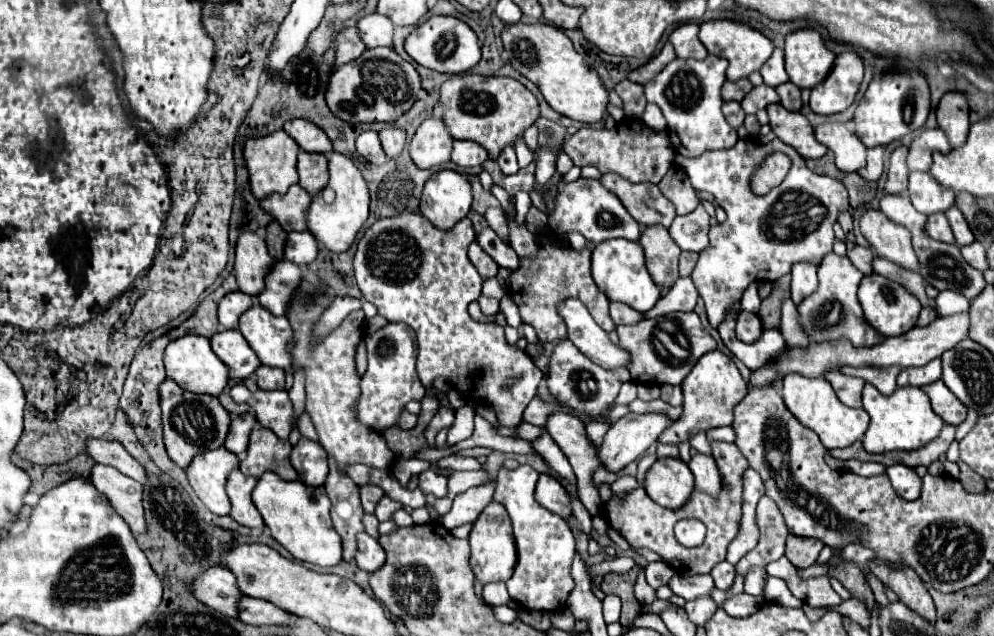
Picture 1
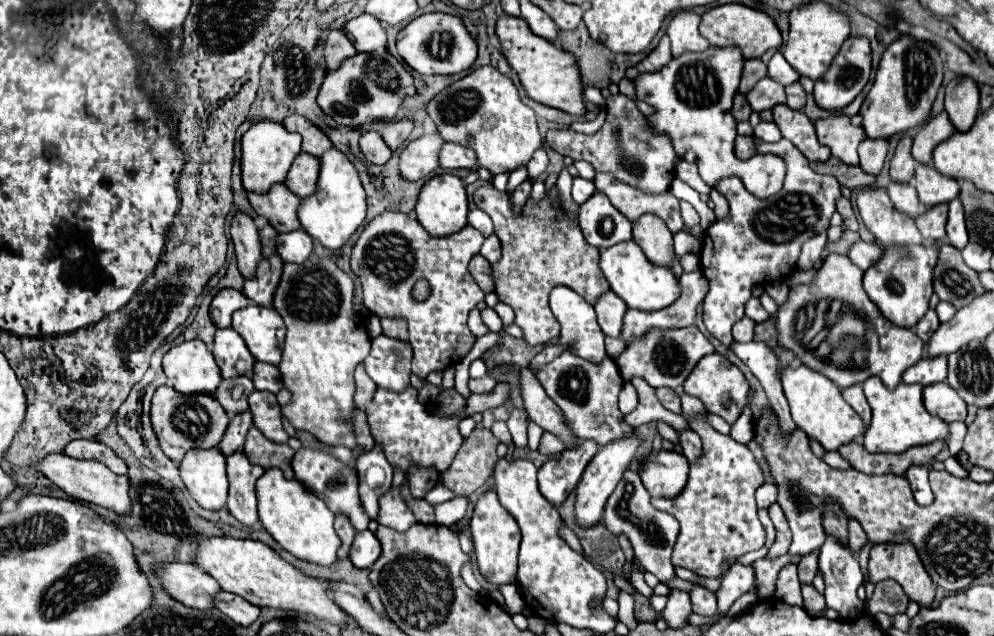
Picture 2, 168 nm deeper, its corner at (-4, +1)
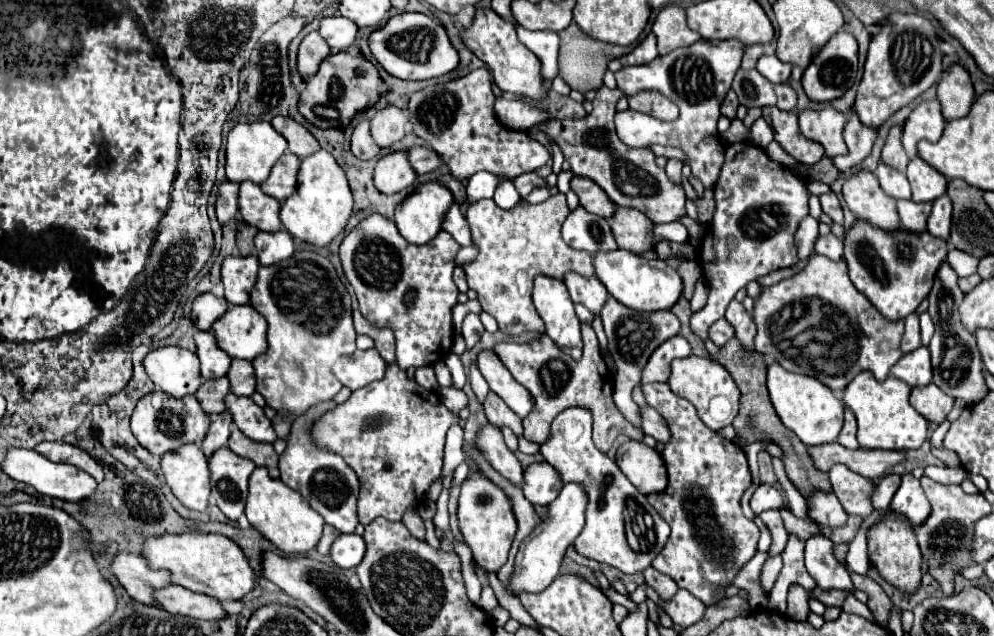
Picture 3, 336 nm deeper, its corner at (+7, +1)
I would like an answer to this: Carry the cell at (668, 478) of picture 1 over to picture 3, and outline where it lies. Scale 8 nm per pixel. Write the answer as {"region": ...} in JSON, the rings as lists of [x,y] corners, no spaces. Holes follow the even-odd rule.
{"region":[[[631,440],[617,450],[617,464],[621,472],[631,480],[631,484],[643,492],[653,494],[665,488],[665,462],[655,448],[643,442]]]}

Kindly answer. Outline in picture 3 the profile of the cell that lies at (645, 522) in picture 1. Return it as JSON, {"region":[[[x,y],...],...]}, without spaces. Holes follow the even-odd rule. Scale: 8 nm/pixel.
{"region":[[[669,384],[641,386],[645,400],[669,424],[673,438],[665,444],[663,460],[669,484],[663,492],[649,494],[649,504],[671,526],[671,536],[653,568],[671,576],[679,588],[689,590],[703,604],[717,602],[743,564],[757,552],[759,528],[741,512],[739,500],[751,488],[751,470],[741,446],[721,438],[697,416],[691,402],[671,392]]]}

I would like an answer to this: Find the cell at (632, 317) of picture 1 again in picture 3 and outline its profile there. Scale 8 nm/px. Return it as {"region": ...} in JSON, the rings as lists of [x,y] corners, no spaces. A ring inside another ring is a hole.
{"region":[[[569,272],[565,274],[563,278],[569,294],[571,294],[571,300],[575,304],[583,304],[585,308],[589,308],[593,314],[601,314],[601,308],[605,306],[609,294],[607,294],[607,288],[599,282],[597,276],[591,276],[591,278],[583,278],[575,272]]]}

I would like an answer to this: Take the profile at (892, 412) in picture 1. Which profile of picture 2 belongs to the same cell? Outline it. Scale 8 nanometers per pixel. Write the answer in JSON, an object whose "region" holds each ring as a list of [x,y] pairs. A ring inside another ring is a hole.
{"region":[[[878,376],[868,378],[864,384],[864,396],[872,408],[872,422],[864,434],[864,448],[868,452],[904,452],[918,444],[930,444],[948,436],[948,424],[936,416],[930,416],[922,404],[922,386],[904,384],[888,390]]]}

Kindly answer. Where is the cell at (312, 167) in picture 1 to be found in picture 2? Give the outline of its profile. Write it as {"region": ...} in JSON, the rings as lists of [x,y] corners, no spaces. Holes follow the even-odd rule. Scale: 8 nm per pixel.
{"region":[[[300,152],[288,170],[288,176],[284,184],[298,196],[298,198],[308,198],[316,190],[316,180],[318,180],[318,170],[320,170],[320,160],[314,156],[308,156]]]}

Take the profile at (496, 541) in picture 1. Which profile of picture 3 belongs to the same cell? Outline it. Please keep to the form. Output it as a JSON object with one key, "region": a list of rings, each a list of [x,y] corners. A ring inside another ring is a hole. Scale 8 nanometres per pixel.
{"region":[[[481,474],[469,476],[461,484],[461,496],[459,496],[459,528],[473,552],[473,560],[477,566],[481,566],[485,572],[497,572],[505,562],[511,548],[511,542],[517,532],[517,522],[513,516],[511,500],[507,494],[495,486],[489,478]]]}

